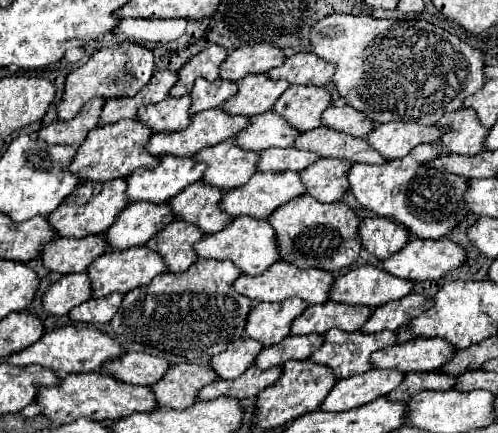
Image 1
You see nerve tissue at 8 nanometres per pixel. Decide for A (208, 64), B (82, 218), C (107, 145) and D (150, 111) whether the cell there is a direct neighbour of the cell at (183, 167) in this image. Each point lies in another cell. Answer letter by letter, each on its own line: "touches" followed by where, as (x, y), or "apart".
A: apart
B: touches (125, 191)
C: touches (145, 167)
D: apart

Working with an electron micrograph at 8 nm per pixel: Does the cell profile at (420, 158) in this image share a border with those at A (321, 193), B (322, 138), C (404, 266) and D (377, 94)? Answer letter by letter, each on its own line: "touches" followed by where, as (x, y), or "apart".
A: touches (347, 178)
B: touches (370, 163)
C: touches (428, 239)
D: apart

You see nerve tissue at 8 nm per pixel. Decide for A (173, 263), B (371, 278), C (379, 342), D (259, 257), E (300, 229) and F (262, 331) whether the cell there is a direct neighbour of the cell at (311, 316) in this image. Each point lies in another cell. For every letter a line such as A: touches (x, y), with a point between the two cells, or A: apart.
A: apart
B: touches (351, 304)
C: touches (343, 330)
D: apart
E: apart
F: touches (296, 317)

